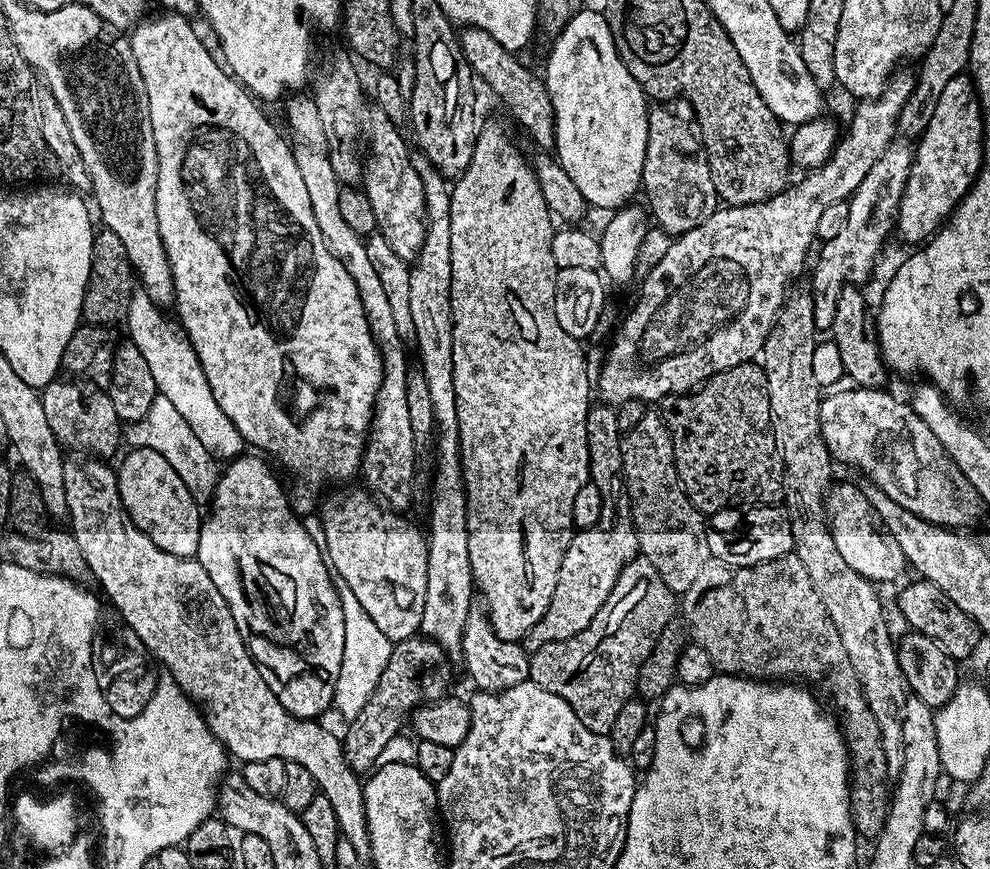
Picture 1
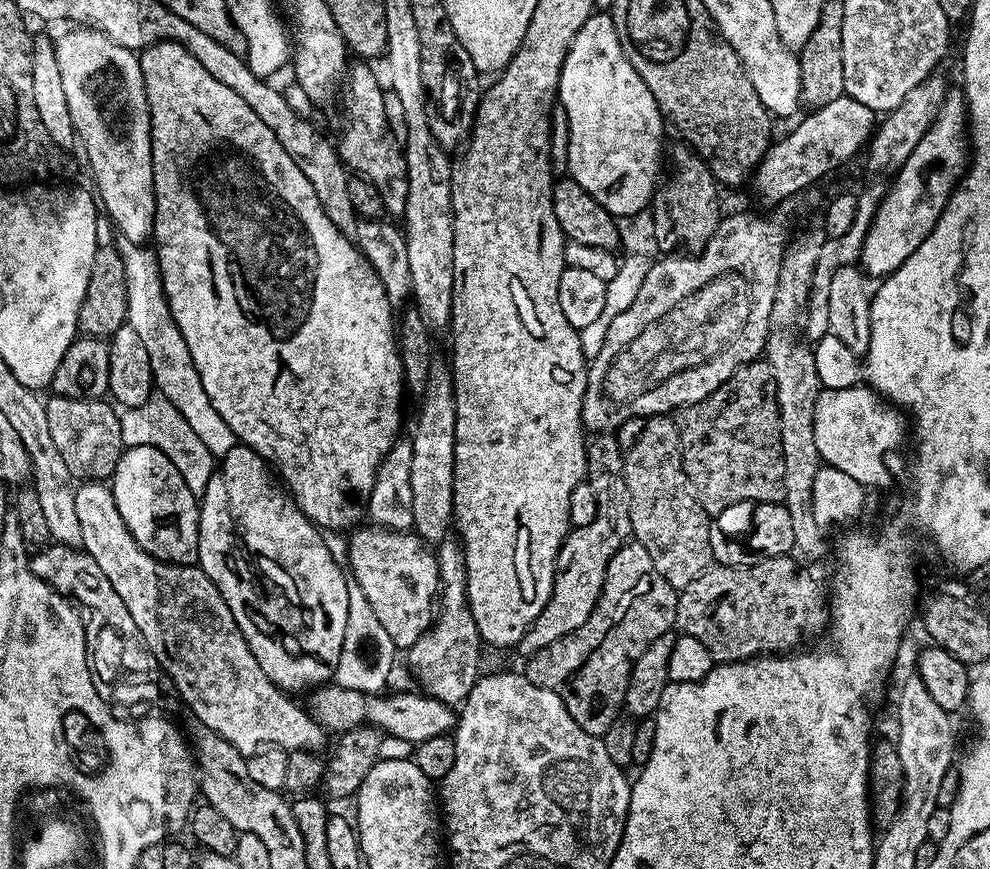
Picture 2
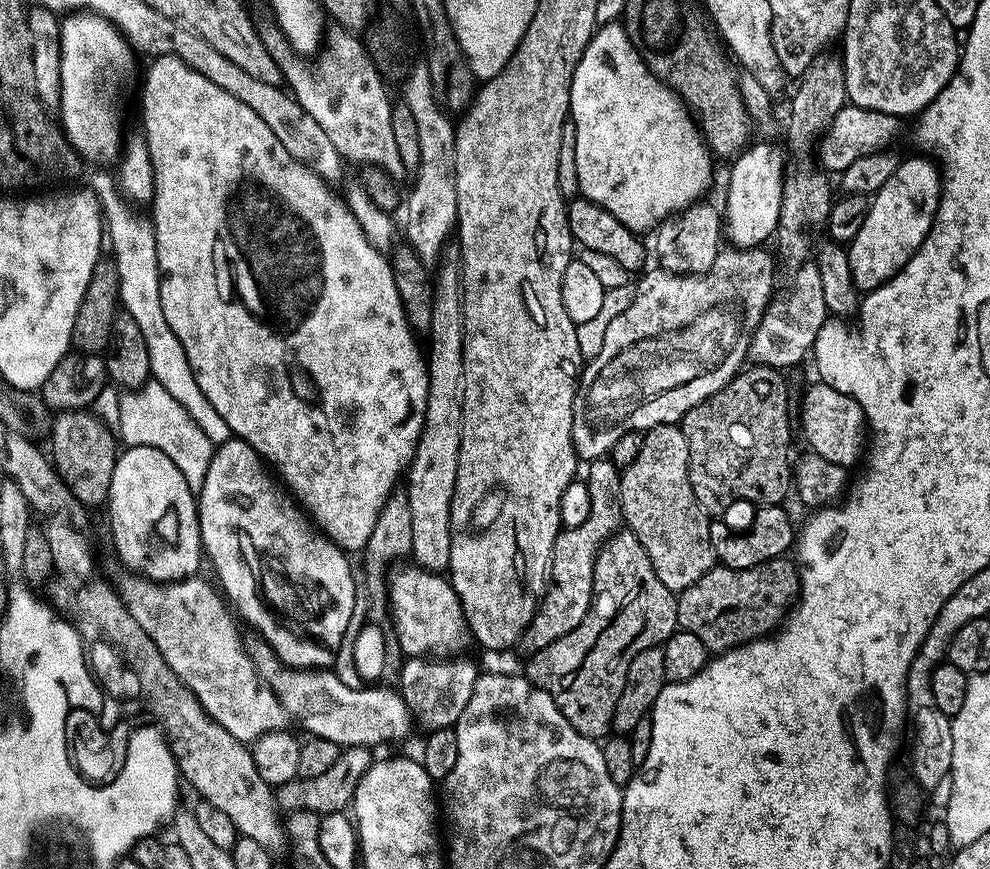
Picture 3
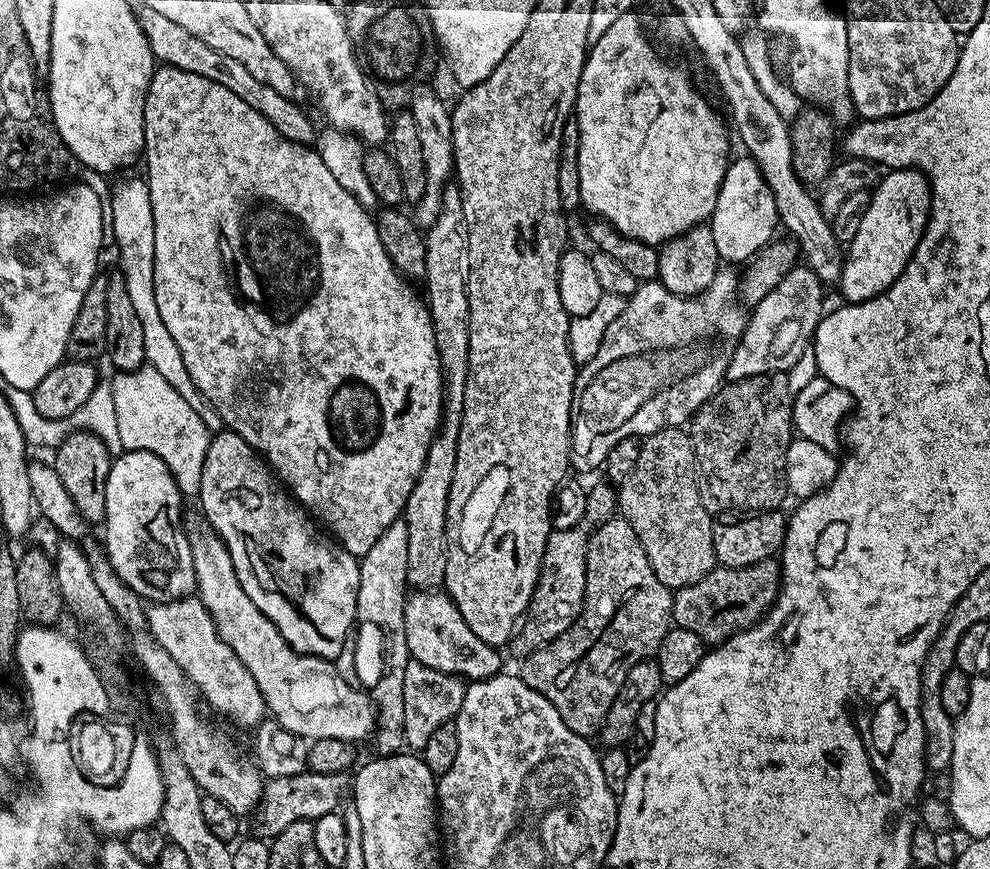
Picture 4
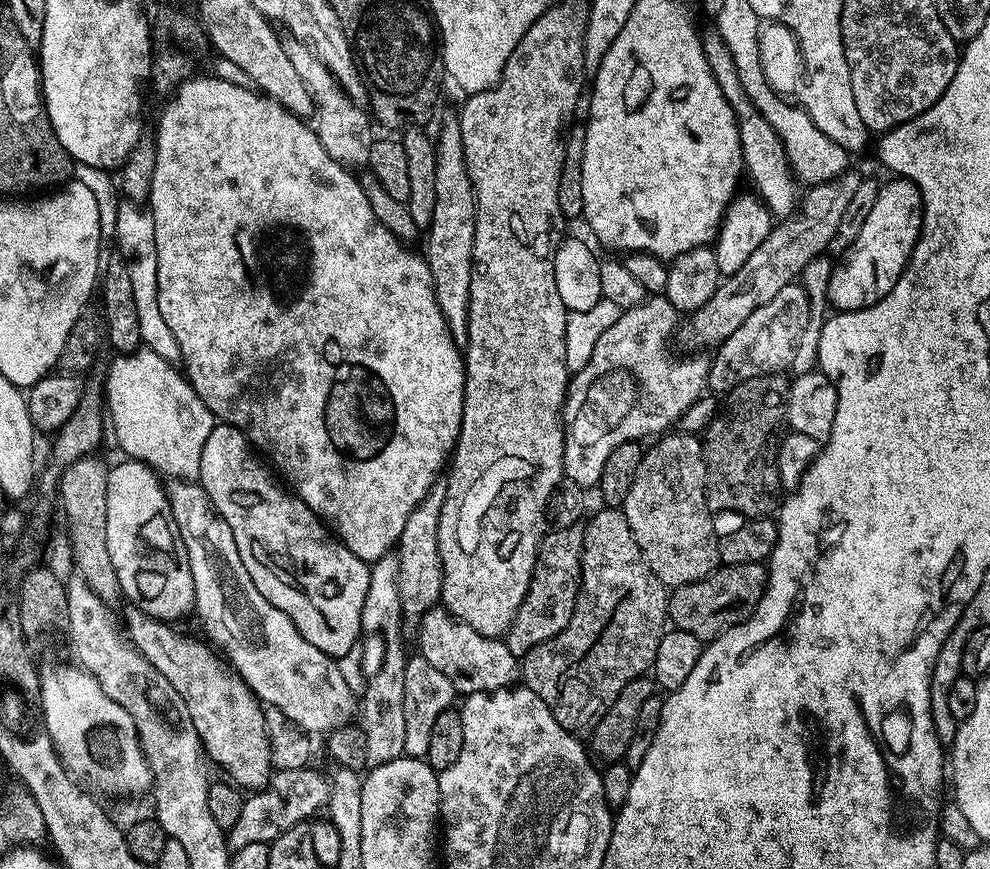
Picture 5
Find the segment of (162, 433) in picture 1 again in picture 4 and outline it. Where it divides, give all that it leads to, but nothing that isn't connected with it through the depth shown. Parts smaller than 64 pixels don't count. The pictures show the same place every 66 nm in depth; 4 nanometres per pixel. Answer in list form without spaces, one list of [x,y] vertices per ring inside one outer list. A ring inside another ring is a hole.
[[[147,366],[133,372],[116,372],[111,379],[119,437],[124,449],[129,452],[146,450],[162,458],[181,493],[185,497],[199,497],[210,433],[194,406],[190,406],[190,402],[186,402],[186,398],[182,398],[182,394],[178,394],[178,390],[158,374],[158,370]]]

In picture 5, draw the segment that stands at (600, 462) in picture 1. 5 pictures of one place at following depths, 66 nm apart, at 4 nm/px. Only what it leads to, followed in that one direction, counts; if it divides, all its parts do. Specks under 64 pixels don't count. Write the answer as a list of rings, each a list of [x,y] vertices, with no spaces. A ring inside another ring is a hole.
[[[575,524],[569,528],[553,527],[541,540],[526,598],[522,606],[518,606],[518,614],[506,633],[508,649],[518,658],[523,657],[540,642],[554,638],[570,622],[570,614],[574,614],[580,586],[583,536],[583,527]]]

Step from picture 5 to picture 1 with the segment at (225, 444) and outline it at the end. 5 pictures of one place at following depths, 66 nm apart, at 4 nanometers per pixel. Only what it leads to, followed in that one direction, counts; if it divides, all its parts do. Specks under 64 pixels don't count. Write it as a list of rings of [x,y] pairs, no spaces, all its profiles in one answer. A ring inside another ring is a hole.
[[[241,454],[235,460],[227,461],[223,465],[216,481],[216,493],[212,496],[210,507],[200,525],[200,537],[195,559],[199,560],[201,566],[206,570],[206,574],[210,574],[210,582],[214,582],[214,586],[218,586],[218,594],[222,594],[222,598],[226,598],[226,606],[230,606],[230,614],[234,614],[234,622],[242,634],[244,645],[248,648],[253,662],[258,666],[262,678],[266,678],[266,686],[270,686],[270,690],[274,690],[274,698],[278,698],[278,702],[282,702],[282,706],[291,716],[297,716],[299,720],[316,720],[327,708],[333,707],[338,686],[338,670],[342,670],[342,646],[346,638],[346,628],[342,618],[342,602],[338,584],[326,563],[325,553],[322,551],[317,537],[315,540],[304,529],[304,524],[300,521],[303,519],[294,511],[293,505],[290,503],[290,496],[288,500],[279,478],[272,473],[273,465],[263,455],[248,455]]]

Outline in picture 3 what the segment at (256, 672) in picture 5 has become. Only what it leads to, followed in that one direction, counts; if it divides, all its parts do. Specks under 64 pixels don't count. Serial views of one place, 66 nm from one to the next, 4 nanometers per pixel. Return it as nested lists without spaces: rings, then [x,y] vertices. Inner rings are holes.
[[[265,640],[247,641],[246,651],[254,662],[261,680],[282,702],[289,717],[305,728],[309,737],[329,739],[341,746],[353,748],[359,744],[377,746],[391,740],[404,740],[412,732],[414,717],[395,687],[361,686],[351,688],[332,670],[290,668],[276,657]]]

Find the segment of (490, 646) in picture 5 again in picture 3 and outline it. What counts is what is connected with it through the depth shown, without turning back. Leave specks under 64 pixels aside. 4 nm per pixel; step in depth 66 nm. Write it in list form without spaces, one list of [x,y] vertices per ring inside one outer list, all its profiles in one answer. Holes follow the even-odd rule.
[[[419,566],[411,567],[402,569],[396,577],[393,575],[387,589],[391,631],[395,632],[398,646],[405,657],[451,657],[470,640],[458,594],[452,588],[451,580],[443,575],[427,572]]]

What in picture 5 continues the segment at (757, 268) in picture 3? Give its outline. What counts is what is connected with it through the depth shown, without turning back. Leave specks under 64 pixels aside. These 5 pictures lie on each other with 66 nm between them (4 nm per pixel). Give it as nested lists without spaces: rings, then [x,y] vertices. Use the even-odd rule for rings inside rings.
[[[663,294],[649,295],[638,306],[621,311],[618,322],[610,326],[598,338],[590,362],[571,377],[568,394],[564,397],[564,476],[575,487],[585,490],[596,486],[602,478],[606,458],[615,447],[632,441],[643,441],[643,436],[655,437],[671,429],[694,401],[701,399],[708,388],[709,357],[704,354],[688,354],[685,360],[675,360],[668,353],[668,343],[676,328],[678,313],[668,297]]]

